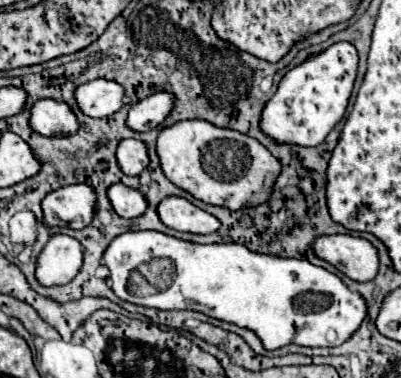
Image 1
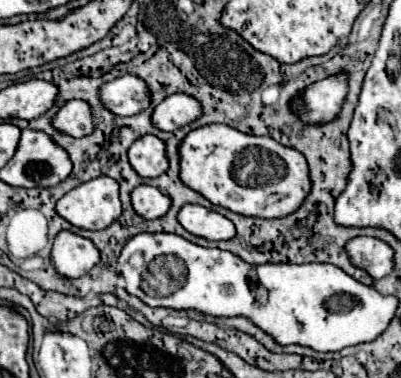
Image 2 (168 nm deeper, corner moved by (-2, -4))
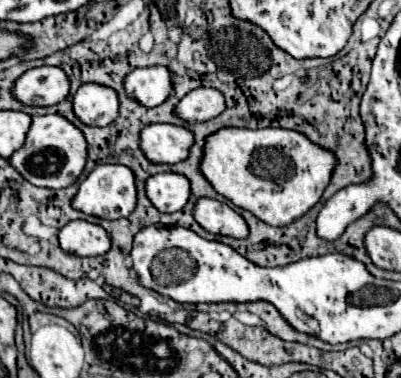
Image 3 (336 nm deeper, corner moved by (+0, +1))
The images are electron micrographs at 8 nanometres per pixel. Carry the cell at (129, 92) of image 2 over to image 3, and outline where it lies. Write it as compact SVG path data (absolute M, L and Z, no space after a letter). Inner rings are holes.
M150 66L150 68L136 68L124 80L130 98L136 98L144 106L160 106L172 94L172 72L166 66Z

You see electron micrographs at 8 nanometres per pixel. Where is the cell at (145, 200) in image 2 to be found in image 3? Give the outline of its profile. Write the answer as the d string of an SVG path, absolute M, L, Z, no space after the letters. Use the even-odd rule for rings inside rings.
M154 174L146 182L146 194L160 212L182 210L190 198L190 180L184 174Z

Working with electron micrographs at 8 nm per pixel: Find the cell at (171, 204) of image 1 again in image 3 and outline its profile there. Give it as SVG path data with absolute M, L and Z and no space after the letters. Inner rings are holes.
M200 198L194 210L194 218L200 226L204 226L212 234L224 234L232 238L248 236L246 220L236 210L232 210L226 202L218 202L212 198Z

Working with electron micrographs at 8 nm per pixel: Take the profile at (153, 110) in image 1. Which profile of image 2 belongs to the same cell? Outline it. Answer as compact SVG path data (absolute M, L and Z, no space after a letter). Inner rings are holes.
M176 93L168 95L160 105L156 105L152 113L152 125L156 125L160 131L174 131L192 123L200 113L200 103L194 97Z

